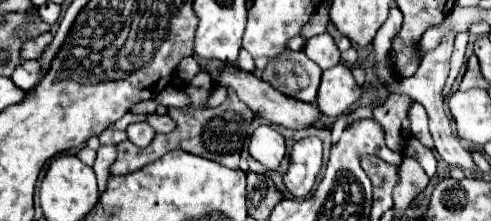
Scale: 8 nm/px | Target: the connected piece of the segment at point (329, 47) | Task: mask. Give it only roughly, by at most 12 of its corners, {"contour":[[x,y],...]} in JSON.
{"contour":[[328,33],[312,37],[306,55],[330,69],[340,63],[340,51]]}

